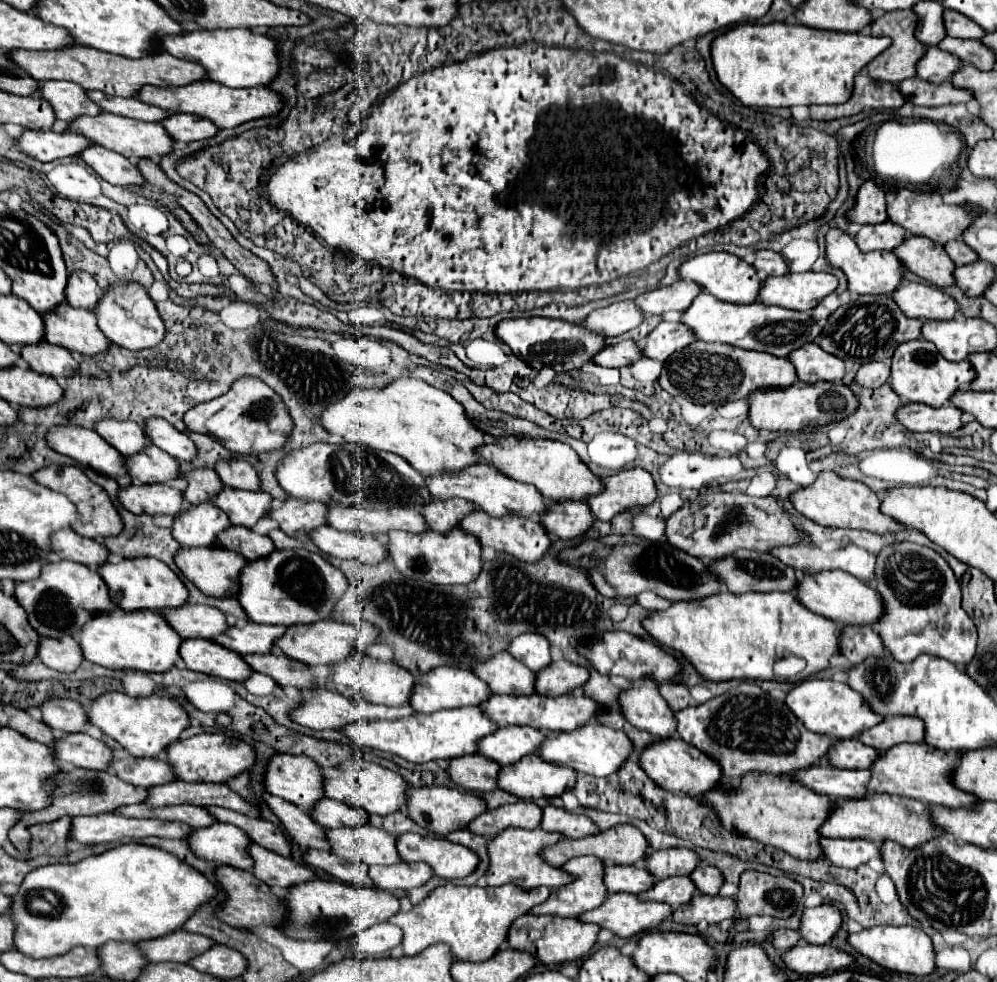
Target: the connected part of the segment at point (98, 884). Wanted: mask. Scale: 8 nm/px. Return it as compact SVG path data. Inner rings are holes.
M139 843L119 845L101 855L85 857L77 863L57 863L33 869L27 873L19 891L11 897L9 915L15 921L15 949L27 957L43 959L63 955L69 949L83 945L97 949L107 941L145 941L177 931L191 913L215 895L215 887L193 867L179 861L175 855Z

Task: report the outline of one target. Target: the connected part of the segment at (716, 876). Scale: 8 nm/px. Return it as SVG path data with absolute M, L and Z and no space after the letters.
M699 865L699 869L695 869L695 873L691 873L689 877L691 881L695 881L695 887L705 895L717 895L719 885L723 883L719 869L711 865Z

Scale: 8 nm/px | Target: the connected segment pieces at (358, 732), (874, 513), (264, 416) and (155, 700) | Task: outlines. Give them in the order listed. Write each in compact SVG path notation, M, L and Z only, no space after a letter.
M479 707L467 709L445 709L431 715L417 713L409 719L399 721L357 721L351 723L345 733L361 747L373 747L407 759L411 763L429 763L435 759L455 759L479 751L479 741L495 733L497 725Z
M831 471L819 473L815 483L795 491L791 495L791 501L799 513L827 527L843 527L843 529L869 531L869 533L895 533L907 529L905 525L899 525L899 521L895 521L893 517L881 513L881 499L865 483L841 479Z
M239 377L225 395L189 409L185 413L185 425L189 431L217 439L233 453L259 455L281 449L291 437L293 421L279 393L275 393L265 381L259 377Z
M109 691L97 697L91 703L87 713L89 723L99 727L105 735L115 739L121 747L125 747L135 757L155 757L159 755L171 741L179 739L181 731L187 727L187 713L175 699L149 695L149 697L131 697L121 691Z

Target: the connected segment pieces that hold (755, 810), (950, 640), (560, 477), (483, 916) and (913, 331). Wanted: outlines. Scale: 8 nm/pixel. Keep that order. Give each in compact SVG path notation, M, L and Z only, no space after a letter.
M747 773L735 791L721 793L721 789L713 789L705 799L711 801L727 829L763 845L777 847L799 859L823 859L823 851L819 851L819 829L835 809L835 801L831 801L827 795L815 795L813 789L807 789L793 777Z
M897 543L877 555L875 589L885 601L885 615L875 625L885 647L901 663L911 663L927 653L965 667L977 649L977 629L961 607L959 583L947 561L929 547Z
M497 439L479 449L481 457L489 463L495 463L505 475L515 481L535 485L545 499L549 501L587 501L587 497L597 495L605 489L603 479L591 473L591 469L579 459L579 455L565 443L559 441L543 441L543 439Z
M447 883L435 887L421 903L413 905L411 911L395 913L387 923L393 923L403 931L401 947L405 955L417 955L433 943L445 943L459 961L485 961L503 945L511 921L543 903L549 893L547 887L525 891L511 883L501 887L459 887Z
M863 295L847 305L837 307L829 315L823 333L819 337L819 347L823 347L823 351L843 361L853 361L853 363L889 361L897 345L917 339L919 335L921 335L921 321L903 315L889 295Z

